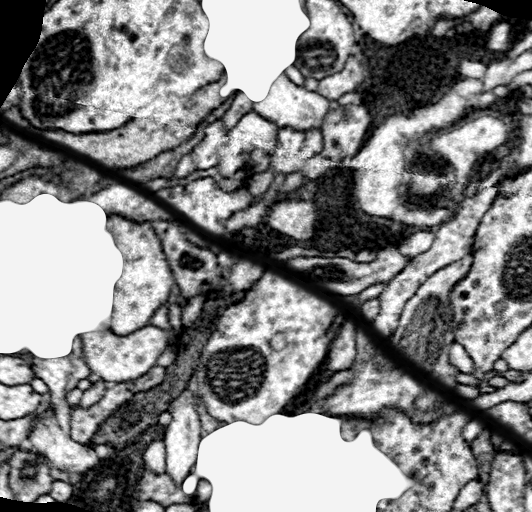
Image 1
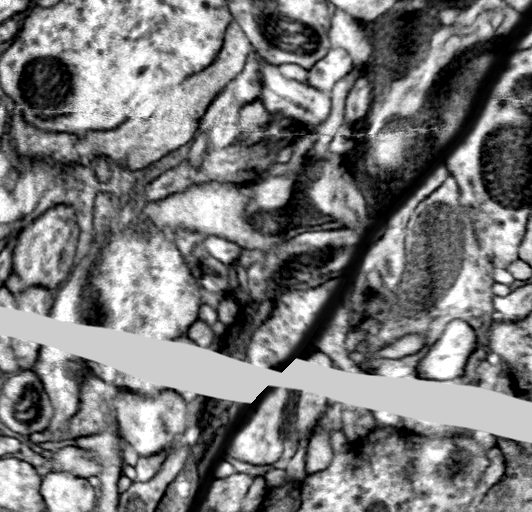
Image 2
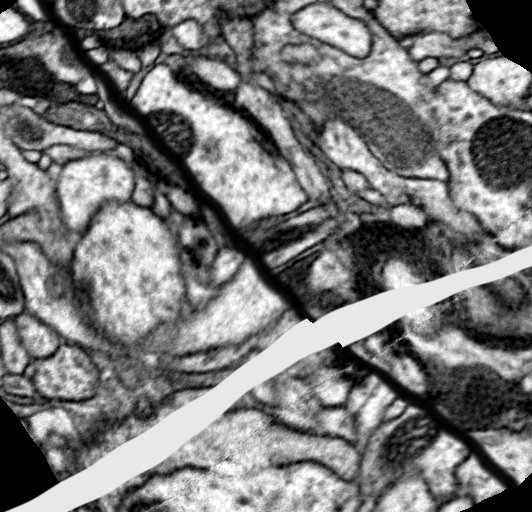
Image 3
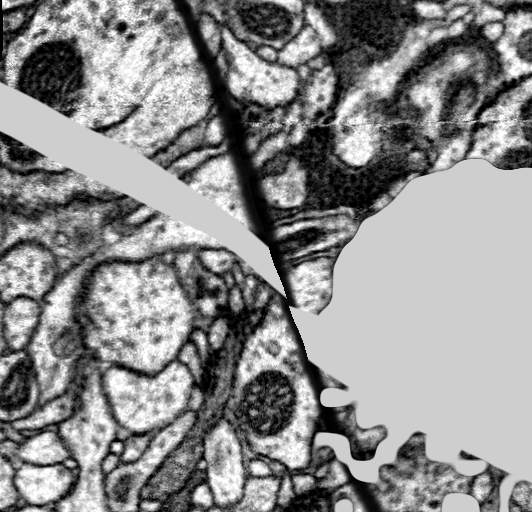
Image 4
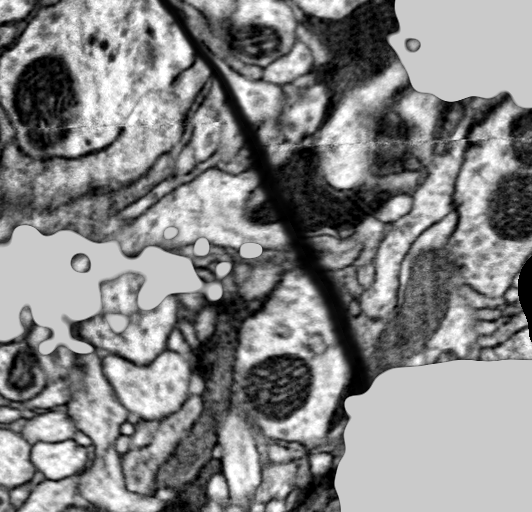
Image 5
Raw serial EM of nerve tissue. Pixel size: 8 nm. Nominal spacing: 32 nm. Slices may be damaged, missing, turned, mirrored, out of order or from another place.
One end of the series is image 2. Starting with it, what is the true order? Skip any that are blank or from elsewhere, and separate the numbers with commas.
2, 3, 4, 5, 1

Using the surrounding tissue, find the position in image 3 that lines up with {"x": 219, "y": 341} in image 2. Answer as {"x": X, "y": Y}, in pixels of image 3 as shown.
{"x": 155, "y": 176}

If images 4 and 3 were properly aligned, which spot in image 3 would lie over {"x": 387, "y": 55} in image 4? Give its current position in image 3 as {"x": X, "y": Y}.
{"x": 476, "y": 366}

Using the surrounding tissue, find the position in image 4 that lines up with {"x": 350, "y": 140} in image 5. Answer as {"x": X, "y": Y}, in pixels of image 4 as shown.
{"x": 362, "y": 120}

